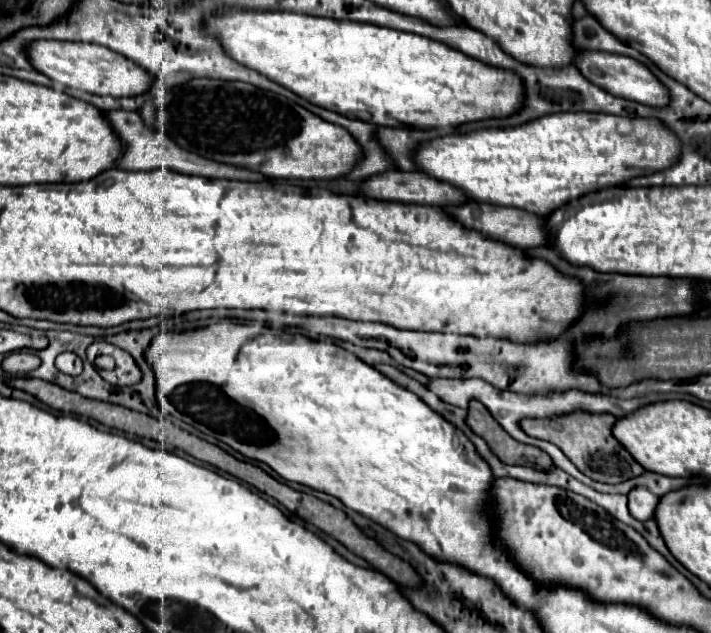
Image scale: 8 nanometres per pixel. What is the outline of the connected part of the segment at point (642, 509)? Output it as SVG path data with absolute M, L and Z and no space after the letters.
M639 486L629 492L629 512L637 520L655 520L655 510L659 506L659 496L651 494L647 488Z

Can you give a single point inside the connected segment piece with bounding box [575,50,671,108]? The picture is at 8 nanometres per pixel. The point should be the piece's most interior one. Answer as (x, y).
(620, 75)

